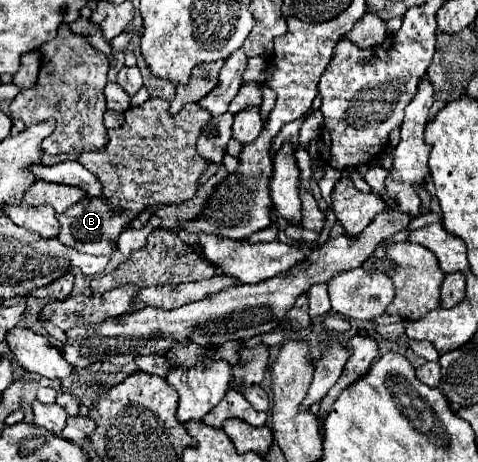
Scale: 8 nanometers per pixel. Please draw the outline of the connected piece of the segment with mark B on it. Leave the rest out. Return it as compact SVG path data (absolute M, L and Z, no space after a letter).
M154 97L138 107L130 107L124 125L108 129L108 145L102 151L82 151L82 163L102 185L100 197L86 195L76 205L58 215L62 225L58 241L90 255L110 255L118 237L130 227L140 211L156 205L182 203L198 189L198 179L212 161L196 153L196 141L202 125L210 121L210 113L198 103L186 103L180 113L168 113L170 103Z

